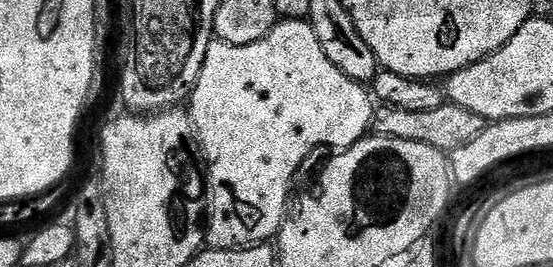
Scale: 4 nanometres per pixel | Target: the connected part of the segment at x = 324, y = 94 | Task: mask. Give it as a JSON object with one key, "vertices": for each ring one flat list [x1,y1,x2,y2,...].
{"vertices":[[282,19,272,27,272,31,268,31,268,35,264,35,264,39,256,43,233,45,217,39,211,41,204,55,204,67,200,71,198,82,194,85,194,91,188,98,188,112,194,121,194,129,198,133,200,152,206,168,204,201,208,206,208,213,210,209,210,222,207,220,204,225,205,244,212,249,241,249,277,238,278,230,281,229,282,222,286,220,288,212,286,200,290,197,290,184,293,183,298,168,317,149,322,149,325,145,330,148,330,151,341,151,367,136,374,123,376,101,371,90,363,82,348,79,348,75,344,75,344,71,340,71,340,67,336,67,336,63,332,63,328,55,324,55,324,47,320,47,320,39,316,39,316,31,312,31,309,20,287,21]]}

